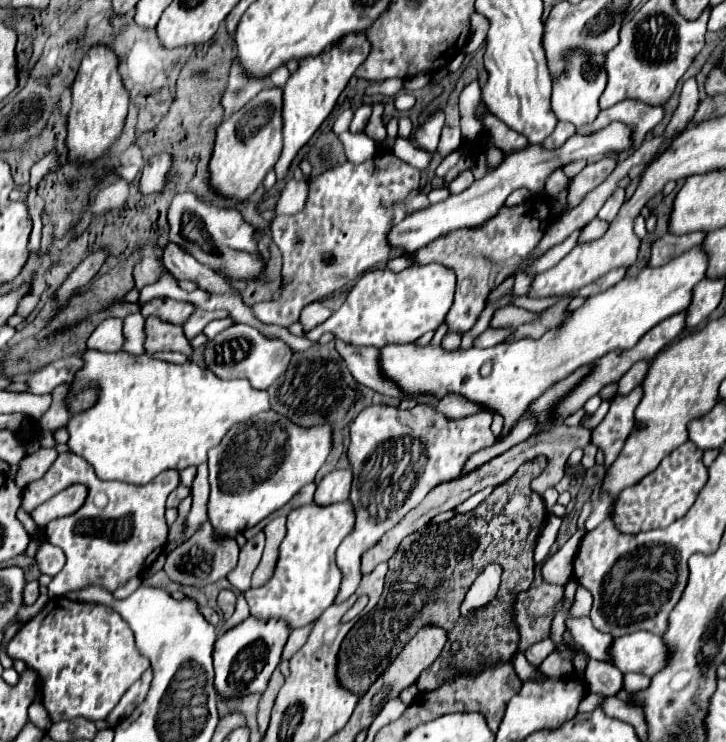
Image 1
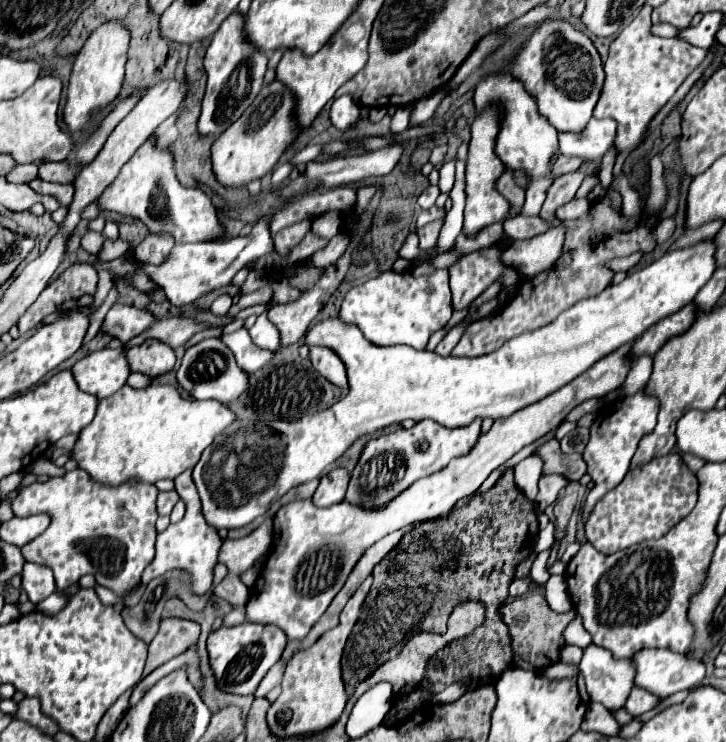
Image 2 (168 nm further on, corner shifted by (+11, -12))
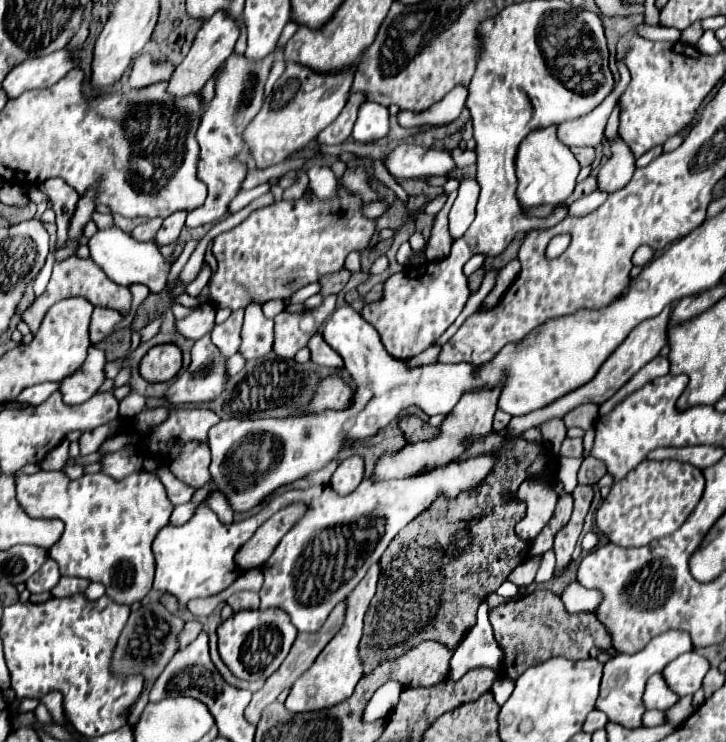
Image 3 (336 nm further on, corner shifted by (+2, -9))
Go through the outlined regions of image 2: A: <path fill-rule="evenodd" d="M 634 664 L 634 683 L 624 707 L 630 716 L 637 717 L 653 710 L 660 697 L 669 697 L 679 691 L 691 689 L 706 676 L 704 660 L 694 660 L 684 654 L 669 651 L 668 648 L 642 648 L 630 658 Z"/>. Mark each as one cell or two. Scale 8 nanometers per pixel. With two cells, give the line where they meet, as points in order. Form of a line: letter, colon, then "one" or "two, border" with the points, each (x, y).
A: two, border (635, 686), (642, 687), (659, 697)

